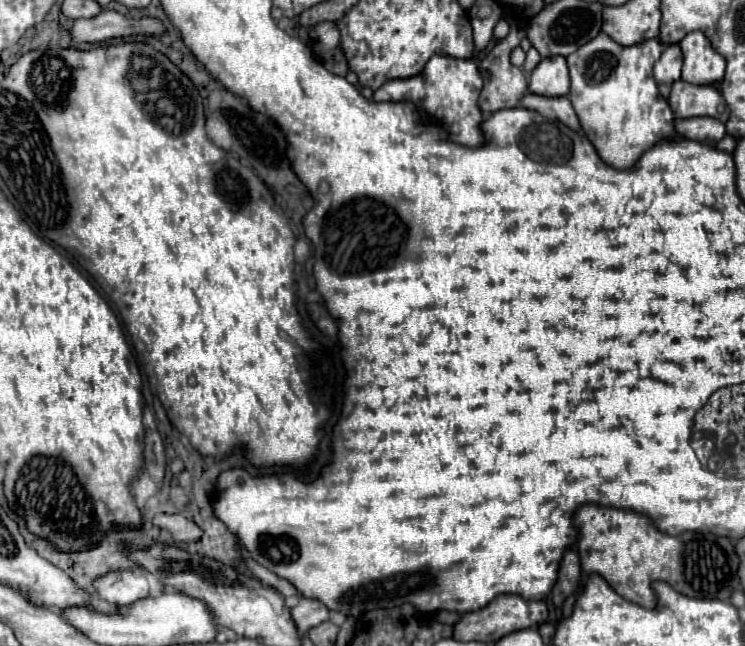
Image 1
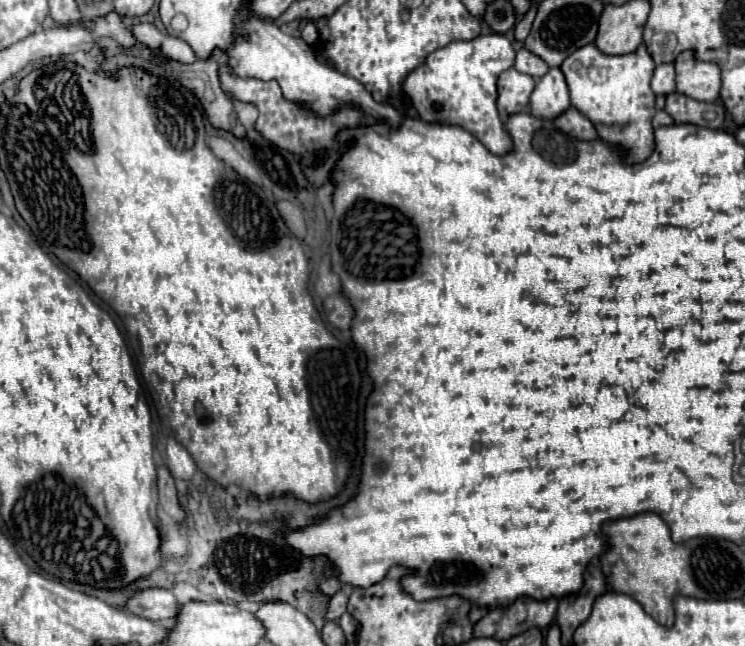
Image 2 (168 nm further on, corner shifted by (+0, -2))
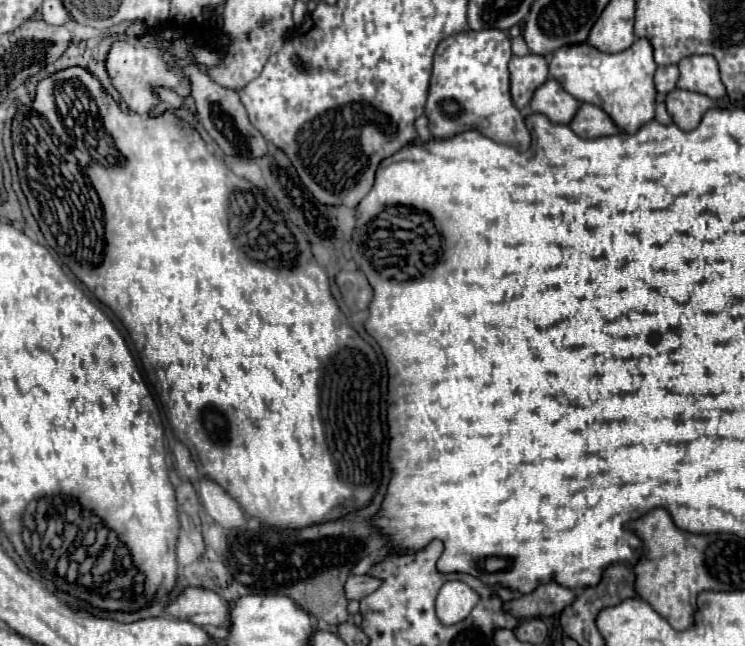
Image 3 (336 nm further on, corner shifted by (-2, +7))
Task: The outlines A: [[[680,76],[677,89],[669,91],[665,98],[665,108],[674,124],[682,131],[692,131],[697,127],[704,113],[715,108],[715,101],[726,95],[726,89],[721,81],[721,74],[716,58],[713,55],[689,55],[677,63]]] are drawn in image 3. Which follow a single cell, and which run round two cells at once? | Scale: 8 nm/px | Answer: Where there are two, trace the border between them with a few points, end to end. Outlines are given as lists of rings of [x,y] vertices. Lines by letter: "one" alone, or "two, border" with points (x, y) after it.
A: two, border (677, 88), (706, 94), (715, 100)

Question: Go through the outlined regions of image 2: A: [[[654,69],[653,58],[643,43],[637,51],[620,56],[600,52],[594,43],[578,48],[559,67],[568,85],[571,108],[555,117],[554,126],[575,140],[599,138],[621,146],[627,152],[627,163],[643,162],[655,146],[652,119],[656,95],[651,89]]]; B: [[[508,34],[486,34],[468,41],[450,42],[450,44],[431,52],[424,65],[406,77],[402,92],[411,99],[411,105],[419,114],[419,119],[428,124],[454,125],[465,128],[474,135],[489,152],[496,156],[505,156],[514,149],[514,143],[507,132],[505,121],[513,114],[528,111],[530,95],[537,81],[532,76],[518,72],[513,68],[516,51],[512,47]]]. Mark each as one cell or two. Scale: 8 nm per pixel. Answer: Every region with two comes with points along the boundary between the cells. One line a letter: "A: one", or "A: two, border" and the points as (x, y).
A: two, border (571, 107), (575, 107), (589, 119), (595, 127), (598, 137)
B: two, border (512, 67), (506, 69), (497, 78), (496, 83), (497, 111), (499, 117), (504, 121)

